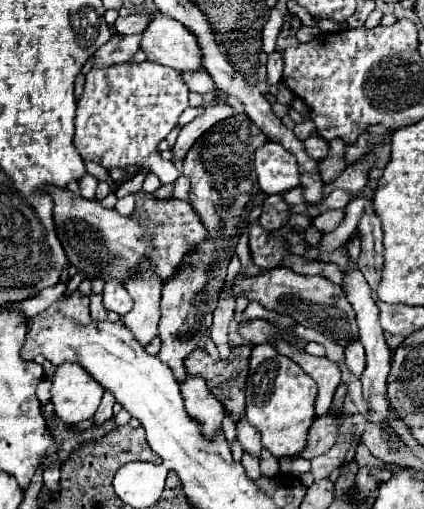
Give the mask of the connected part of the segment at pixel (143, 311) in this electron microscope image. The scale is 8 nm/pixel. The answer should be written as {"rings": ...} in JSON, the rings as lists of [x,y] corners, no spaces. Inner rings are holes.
{"rings":[[[143,263],[143,269],[133,279],[125,281],[127,293],[133,297],[133,309],[121,317],[123,325],[131,331],[131,335],[147,345],[157,335],[159,323],[159,299],[161,299],[161,281],[149,269],[149,263]]]}

